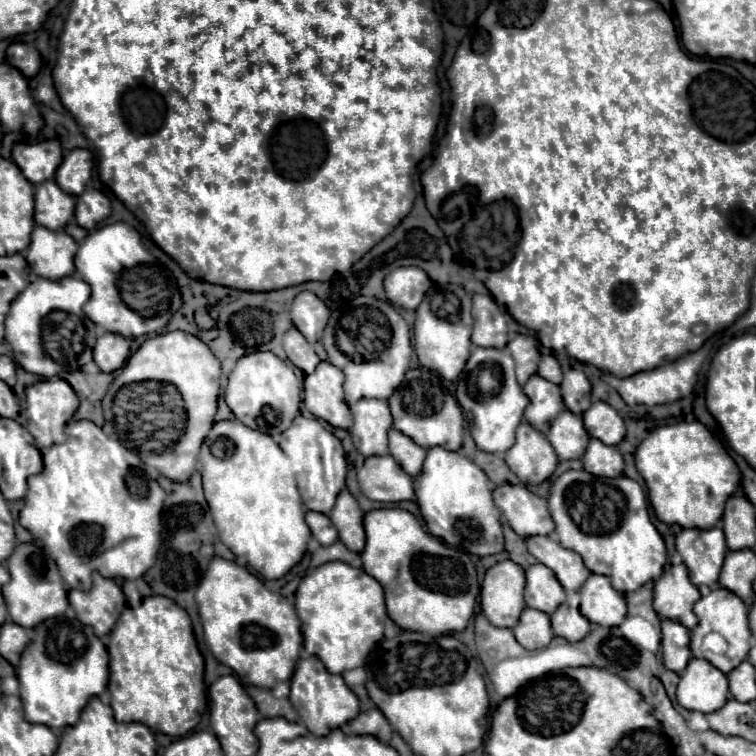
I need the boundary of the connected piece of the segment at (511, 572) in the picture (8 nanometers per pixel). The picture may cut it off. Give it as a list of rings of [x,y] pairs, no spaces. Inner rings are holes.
[[[499,561],[491,569],[487,569],[483,585],[481,585],[481,609],[485,617],[495,625],[495,627],[515,627],[519,621],[521,611],[525,609],[523,601],[523,589],[525,589],[525,571],[513,561]]]

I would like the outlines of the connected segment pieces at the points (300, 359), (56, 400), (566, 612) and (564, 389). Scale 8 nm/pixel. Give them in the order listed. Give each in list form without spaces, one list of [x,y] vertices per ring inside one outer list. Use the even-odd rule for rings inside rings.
[[[293,327],[285,333],[283,337],[283,347],[285,347],[285,353],[287,353],[287,359],[299,367],[301,371],[305,373],[313,373],[315,367],[319,365],[319,357],[315,355],[313,351],[313,345],[307,343],[307,339]]]
[[[45,379],[45,381],[39,381],[35,385],[29,385],[25,392],[24,405],[20,410],[19,415],[17,415],[17,423],[21,423],[30,434],[33,436],[34,445],[37,447],[36,441],[42,442],[41,447],[37,447],[40,450],[43,460],[43,451],[57,445],[57,443],[63,443],[65,441],[65,431],[63,432],[63,427],[67,427],[67,421],[73,417],[73,413],[77,411],[79,407],[79,399],[75,395],[75,391],[71,389],[71,385],[63,379]],[[43,441],[53,441],[51,443],[43,443]]]
[[[569,605],[557,607],[557,611],[551,615],[551,625],[557,637],[563,637],[571,643],[581,641],[591,631],[591,623],[579,613],[579,609]]]
[[[567,371],[561,381],[561,393],[567,409],[575,415],[581,415],[591,405],[591,383],[583,371]]]

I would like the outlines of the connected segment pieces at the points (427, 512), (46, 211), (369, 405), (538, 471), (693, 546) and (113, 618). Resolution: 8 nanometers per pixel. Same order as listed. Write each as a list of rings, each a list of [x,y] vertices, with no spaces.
[[[433,447],[427,451],[421,473],[423,475],[415,483],[415,495],[425,523],[433,535],[439,535],[439,539],[451,547],[465,549],[479,557],[503,549],[503,529],[499,521],[501,511],[495,507],[491,497],[493,483],[471,459],[443,447]]]
[[[53,179],[35,187],[35,223],[53,231],[63,229],[75,213],[75,199],[61,191]]]
[[[359,399],[351,405],[355,423],[351,439],[357,451],[365,457],[387,455],[387,433],[391,429],[391,413],[387,401],[381,399]]]
[[[527,421],[517,427],[517,441],[505,453],[507,467],[525,485],[539,485],[547,481],[555,473],[557,461],[559,459],[551,443]]]
[[[719,527],[713,529],[683,529],[677,535],[677,551],[689,569],[693,585],[711,585],[717,581],[725,559],[725,535]]]
[[[93,573],[93,587],[89,591],[71,589],[69,603],[83,625],[93,627],[97,637],[111,633],[121,611],[126,606],[126,596],[115,579]]]

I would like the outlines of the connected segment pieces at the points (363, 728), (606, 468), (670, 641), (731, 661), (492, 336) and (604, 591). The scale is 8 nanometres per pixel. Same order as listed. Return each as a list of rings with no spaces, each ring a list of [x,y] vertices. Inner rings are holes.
[[[377,707],[371,711],[363,711],[353,721],[349,721],[349,731],[353,735],[373,735],[381,743],[389,743],[389,739],[393,735],[389,721],[385,719],[385,715],[381,715],[381,711]]]
[[[591,439],[581,457],[583,469],[597,477],[619,477],[623,473],[623,455],[617,447],[609,447],[599,439]]]
[[[663,619],[661,627],[663,627],[663,641],[661,641],[663,665],[675,673],[681,673],[691,659],[689,629],[671,619]]]
[[[717,587],[713,591],[709,591],[705,597],[701,597],[697,603],[695,603],[695,615],[699,617],[699,623],[695,629],[691,629],[691,651],[693,651],[693,657],[701,657],[701,659],[707,659],[709,663],[713,663],[717,669],[721,669],[723,673],[729,673],[733,671],[741,661],[747,659],[747,653],[749,653],[749,637],[751,637],[751,629],[749,629],[749,621],[747,621],[747,613],[749,613],[749,607],[737,597],[733,595],[729,589],[723,589],[723,587]],[[707,633],[719,633],[727,639],[727,645],[729,649],[725,651],[725,655],[711,655],[711,653],[701,653],[701,641]]]
[[[475,295],[473,299],[473,343],[479,347],[505,349],[507,323],[491,295]]]
[[[591,575],[581,591],[581,613],[597,625],[603,627],[617,627],[627,615],[625,597],[611,587],[609,577],[605,575]]]

